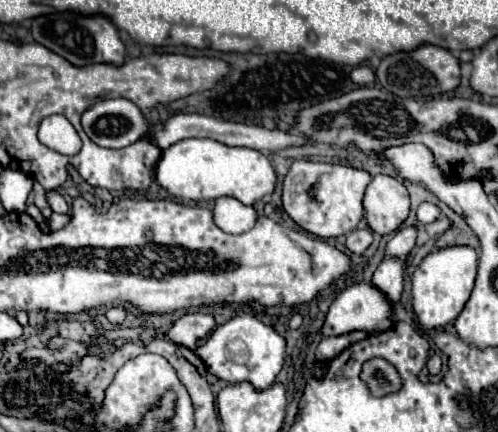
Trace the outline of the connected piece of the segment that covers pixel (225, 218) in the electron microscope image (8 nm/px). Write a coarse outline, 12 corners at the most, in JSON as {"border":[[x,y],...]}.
{"border":[[218,198],[214,224],[242,234],[256,222],[256,210],[236,198]]}

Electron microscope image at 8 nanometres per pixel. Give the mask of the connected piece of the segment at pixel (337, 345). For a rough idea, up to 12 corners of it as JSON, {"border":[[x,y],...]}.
{"border":[[364,330],[342,336],[324,336],[316,348],[316,360],[326,362],[364,340]]}

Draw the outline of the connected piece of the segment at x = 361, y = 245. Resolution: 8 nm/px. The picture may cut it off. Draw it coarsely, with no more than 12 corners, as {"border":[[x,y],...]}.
{"border":[[354,230],[346,238],[352,254],[364,254],[372,244],[370,230]]}

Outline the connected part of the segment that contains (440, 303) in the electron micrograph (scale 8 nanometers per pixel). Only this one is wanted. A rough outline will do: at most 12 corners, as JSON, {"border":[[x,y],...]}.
{"border":[[472,246],[428,252],[412,306],[432,330],[456,320],[478,268]]}

